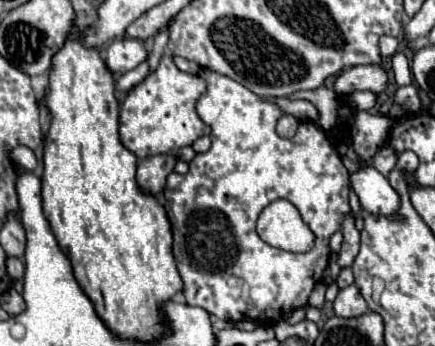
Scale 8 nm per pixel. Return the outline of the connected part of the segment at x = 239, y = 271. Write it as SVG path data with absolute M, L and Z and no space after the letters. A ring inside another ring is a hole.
M204 71L204 79L208 81L208 89L198 99L196 111L212 111L212 115L206 115L204 119L212 129L212 147L208 153L200 153L190 161L190 171L186 175L170 173L164 193L164 207L174 231L174 257L184 281L182 293L188 305L202 307L218 319L248 319L274 327L290 311L306 307L314 285L324 277L330 261L328 241L336 231L342 229L342 221L350 213L348 171L336 151L336 141L330 139L314 121L300 123L292 139L282 139L276 135L276 123L282 117L282 111L274 103L254 95L250 89L230 77ZM276 199L288 199L302 213L304 223L316 235L312 251L288 253L270 247L258 237L256 219L260 211Z

